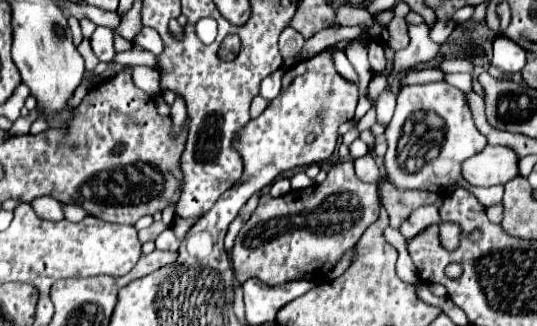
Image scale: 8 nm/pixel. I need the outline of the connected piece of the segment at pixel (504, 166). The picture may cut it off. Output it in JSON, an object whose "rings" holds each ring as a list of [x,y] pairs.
{"rings":[[[485,146],[483,152],[463,162],[463,176],[475,186],[507,184],[519,176],[519,156],[509,146]]]}

